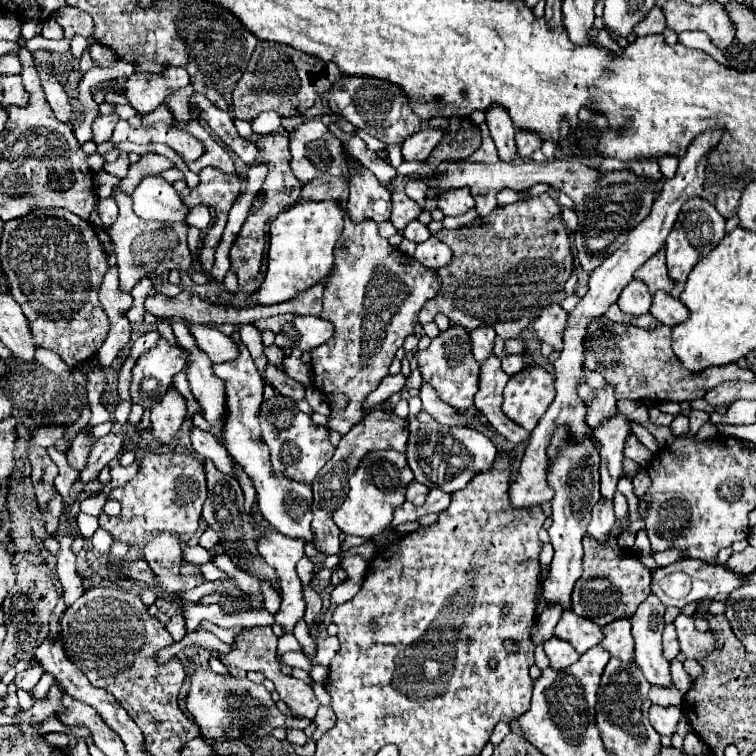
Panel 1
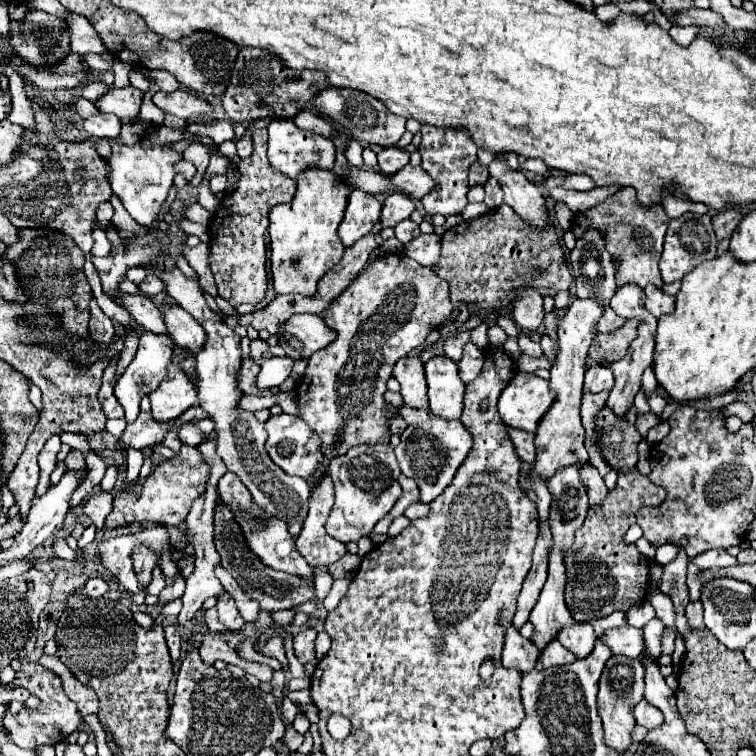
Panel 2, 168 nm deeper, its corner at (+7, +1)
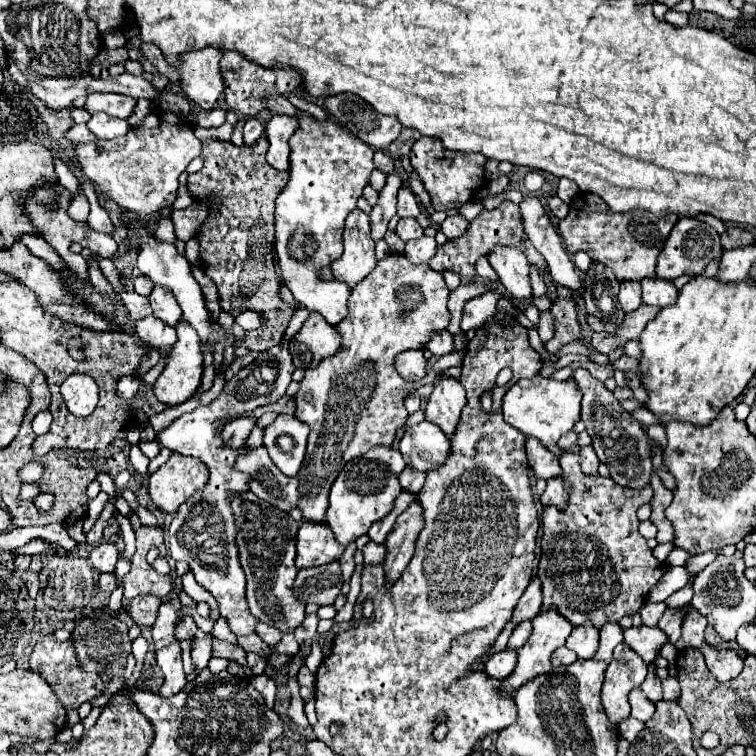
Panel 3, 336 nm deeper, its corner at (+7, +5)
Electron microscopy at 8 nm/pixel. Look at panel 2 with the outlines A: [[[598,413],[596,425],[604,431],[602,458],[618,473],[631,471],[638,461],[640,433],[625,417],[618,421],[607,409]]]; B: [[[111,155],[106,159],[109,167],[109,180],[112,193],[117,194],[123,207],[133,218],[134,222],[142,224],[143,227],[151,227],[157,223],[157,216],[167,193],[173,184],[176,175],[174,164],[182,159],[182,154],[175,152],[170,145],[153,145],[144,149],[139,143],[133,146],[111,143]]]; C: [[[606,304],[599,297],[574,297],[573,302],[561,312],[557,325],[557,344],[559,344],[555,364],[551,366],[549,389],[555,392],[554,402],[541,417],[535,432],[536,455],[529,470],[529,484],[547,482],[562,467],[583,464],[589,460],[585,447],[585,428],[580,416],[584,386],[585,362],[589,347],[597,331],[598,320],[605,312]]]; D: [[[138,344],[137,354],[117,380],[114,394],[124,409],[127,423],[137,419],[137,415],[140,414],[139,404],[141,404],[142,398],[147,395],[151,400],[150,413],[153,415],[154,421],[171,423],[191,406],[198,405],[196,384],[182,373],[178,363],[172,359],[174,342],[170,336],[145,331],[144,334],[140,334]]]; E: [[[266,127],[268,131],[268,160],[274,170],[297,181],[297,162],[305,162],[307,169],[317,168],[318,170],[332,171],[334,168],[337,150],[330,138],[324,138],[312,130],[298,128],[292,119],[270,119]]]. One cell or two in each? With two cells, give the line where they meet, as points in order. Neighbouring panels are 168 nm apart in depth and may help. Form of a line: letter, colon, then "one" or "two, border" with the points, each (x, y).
A: one
B: one
C: one
D: two, border (173, 360), (167, 366), (167, 375), (155, 389), (147, 394)
E: one

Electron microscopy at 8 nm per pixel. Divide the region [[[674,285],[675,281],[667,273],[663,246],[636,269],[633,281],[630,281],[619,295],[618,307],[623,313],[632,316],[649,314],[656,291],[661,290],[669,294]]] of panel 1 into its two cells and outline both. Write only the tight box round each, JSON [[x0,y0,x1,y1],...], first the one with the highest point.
[[633,246,675,296],[617,279,653,316]]

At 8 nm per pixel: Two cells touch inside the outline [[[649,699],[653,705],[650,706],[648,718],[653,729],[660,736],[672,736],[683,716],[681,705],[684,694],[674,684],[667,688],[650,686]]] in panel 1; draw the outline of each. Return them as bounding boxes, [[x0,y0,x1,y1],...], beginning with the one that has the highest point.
[[649,684,684,707],[648,704,683,737]]

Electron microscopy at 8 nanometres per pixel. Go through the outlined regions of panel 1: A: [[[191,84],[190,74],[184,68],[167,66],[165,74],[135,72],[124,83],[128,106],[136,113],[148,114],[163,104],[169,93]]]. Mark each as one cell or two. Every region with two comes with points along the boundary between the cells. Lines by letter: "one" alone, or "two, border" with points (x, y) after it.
A: one

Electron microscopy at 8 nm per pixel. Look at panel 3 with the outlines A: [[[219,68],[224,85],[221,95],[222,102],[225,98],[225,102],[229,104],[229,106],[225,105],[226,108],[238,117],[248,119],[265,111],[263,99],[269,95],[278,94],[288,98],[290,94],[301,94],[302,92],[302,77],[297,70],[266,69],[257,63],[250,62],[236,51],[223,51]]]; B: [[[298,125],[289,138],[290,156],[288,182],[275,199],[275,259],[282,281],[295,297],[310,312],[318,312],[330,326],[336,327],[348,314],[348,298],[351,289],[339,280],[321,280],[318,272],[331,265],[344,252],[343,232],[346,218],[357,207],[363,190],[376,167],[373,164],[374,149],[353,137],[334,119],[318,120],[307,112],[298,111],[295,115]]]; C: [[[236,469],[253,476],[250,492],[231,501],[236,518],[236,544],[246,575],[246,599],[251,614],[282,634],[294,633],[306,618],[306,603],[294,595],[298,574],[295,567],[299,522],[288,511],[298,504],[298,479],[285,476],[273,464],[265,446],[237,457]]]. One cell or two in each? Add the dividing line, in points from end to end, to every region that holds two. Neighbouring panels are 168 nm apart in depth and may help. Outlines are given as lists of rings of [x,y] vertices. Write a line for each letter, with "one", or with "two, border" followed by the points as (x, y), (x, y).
A: one
B: one
C: two, border (250, 492), (252, 491), (262, 500), (266, 500), (287, 512)

